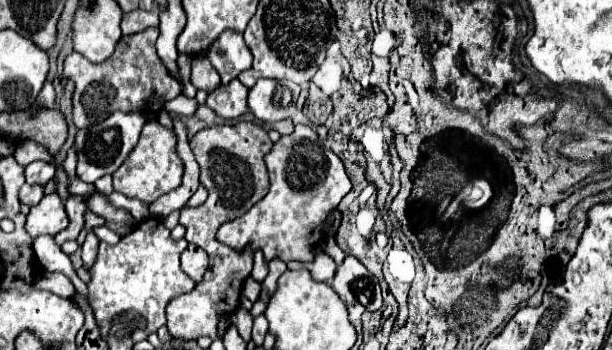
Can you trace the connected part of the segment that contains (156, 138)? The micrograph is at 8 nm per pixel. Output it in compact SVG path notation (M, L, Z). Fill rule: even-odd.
M150 119L150 121L146 121L146 125L142 129L140 141L136 143L136 147L130 151L130 155L124 159L124 163L112 173L112 181L114 181L114 191L118 191L126 197L140 199L142 203L150 205L164 193L176 189L182 183L182 173L184 173L184 165L176 155L174 131L160 125L158 119Z

